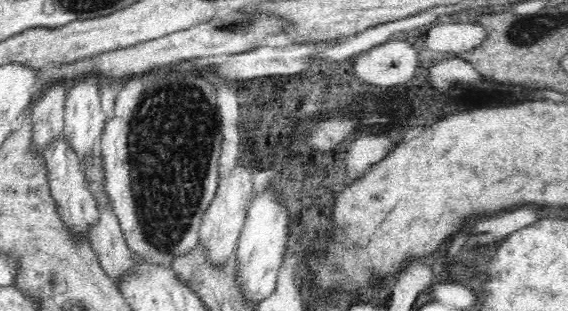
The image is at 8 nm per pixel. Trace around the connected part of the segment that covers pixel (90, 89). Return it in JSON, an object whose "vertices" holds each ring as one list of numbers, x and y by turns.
{"vertices":[[86,76,82,80,76,80,68,86,67,97,65,100,65,126,63,136,72,147,72,150,78,155,80,161,84,160,86,156,94,154,94,150,101,138,104,130,104,122,106,117,104,111,100,107,100,88,98,87,97,76]]}

